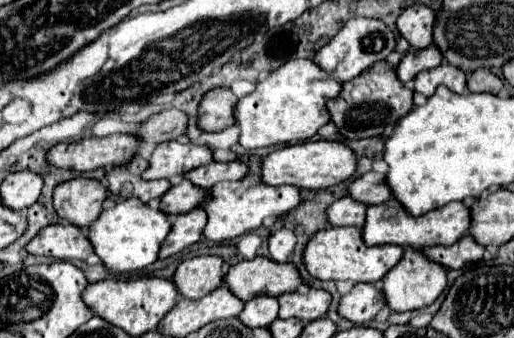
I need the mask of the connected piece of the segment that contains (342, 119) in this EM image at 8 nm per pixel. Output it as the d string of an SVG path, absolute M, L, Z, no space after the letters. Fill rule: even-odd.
M376 62L368 70L364 70L358 78L350 80L344 84L342 94L338 100L328 102L328 110L332 114L332 122L340 128L340 134L358 140L358 138L372 138L372 136L382 136L386 130L390 130L404 114L408 114L414 106L412 102L414 90L404 86L396 70L386 62Z

